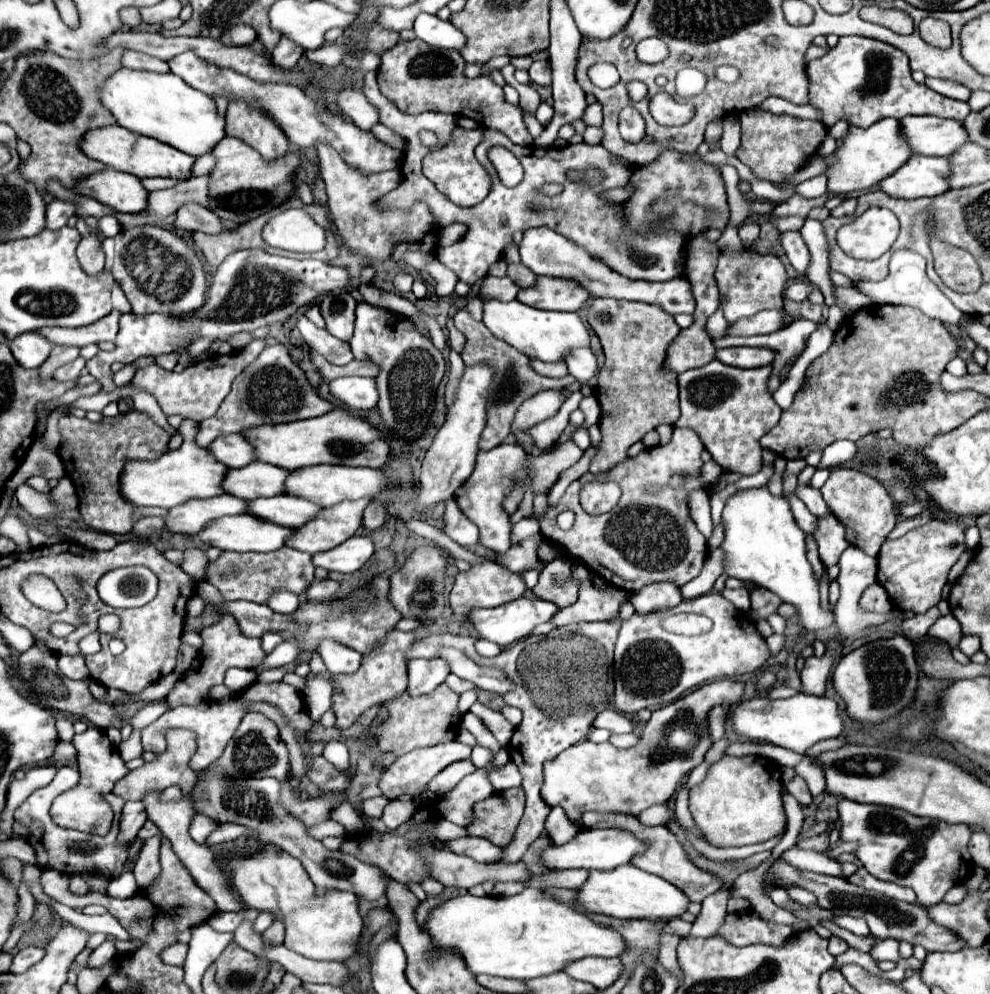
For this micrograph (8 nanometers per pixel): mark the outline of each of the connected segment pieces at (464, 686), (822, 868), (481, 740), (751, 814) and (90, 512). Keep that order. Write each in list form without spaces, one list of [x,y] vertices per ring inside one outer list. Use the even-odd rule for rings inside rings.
[[[448,675],[446,683],[448,683],[448,685],[450,685],[450,689],[452,689],[452,691],[456,691],[456,693],[464,693],[464,691],[470,691],[470,689],[472,689],[472,691],[476,691],[476,689],[478,689],[474,683],[464,681],[464,679],[456,677],[456,675]]]
[[[792,847],[780,855],[782,861],[788,861],[792,867],[800,871],[816,871],[816,873],[826,873],[826,875],[836,875],[836,877],[846,877],[842,873],[842,867],[838,861],[824,857],[822,853],[816,851],[804,851],[800,847]]]
[[[466,713],[464,717],[462,717],[462,727],[466,727],[474,737],[476,737],[476,743],[478,745],[482,745],[482,747],[490,747],[494,753],[498,753],[500,751],[500,745],[498,745],[498,741],[494,739],[494,735],[490,733],[490,729],[482,723],[482,719],[478,719],[474,713]]]
[[[724,755],[708,769],[706,779],[690,789],[690,813],[714,847],[762,843],[782,833],[786,827],[780,787],[780,771],[764,757]]]
[[[136,409],[120,415],[112,425],[90,423],[88,419],[78,419],[74,415],[64,415],[58,421],[60,429],[60,457],[66,467],[66,477],[74,481],[76,495],[80,499],[82,521],[96,529],[112,535],[126,535],[134,527],[134,505],[120,495],[120,475],[124,465],[132,459],[154,461],[166,453],[170,435],[158,429],[150,417],[138,413]]]

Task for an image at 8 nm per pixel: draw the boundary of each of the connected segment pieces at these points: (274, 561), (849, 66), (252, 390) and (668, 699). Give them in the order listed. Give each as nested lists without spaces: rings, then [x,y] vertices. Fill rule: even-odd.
[[[278,549],[274,553],[236,553],[226,551],[216,561],[210,563],[206,579],[220,589],[226,601],[248,599],[254,603],[266,603],[270,593],[278,589],[290,589],[294,593],[304,593],[314,581],[314,563],[312,555],[296,549]]]
[[[840,37],[838,45],[824,57],[806,63],[806,75],[810,81],[808,103],[822,111],[822,121],[828,127],[838,121],[848,121],[866,129],[880,119],[902,119],[906,115],[938,115],[964,121],[970,113],[968,103],[938,95],[926,85],[916,83],[906,53],[868,37]]]
[[[280,343],[266,347],[256,361],[252,361],[232,383],[232,391],[222,401],[218,413],[210,419],[204,419],[198,425],[196,443],[200,447],[208,447],[218,435],[242,433],[260,425],[274,425],[274,423],[288,423],[298,419],[320,417],[332,411],[336,403],[322,399],[318,391],[310,385],[304,371],[292,361],[288,349]]]
[[[718,591],[686,599],[666,611],[654,611],[648,615],[634,613],[628,621],[622,621],[622,629],[616,641],[614,707],[620,713],[628,715],[634,715],[644,707],[664,707],[714,677],[752,673],[762,667],[766,659],[768,647],[764,637],[758,633],[754,621],[750,621],[744,611],[738,611]],[[674,613],[706,615],[714,621],[714,627],[700,637],[668,633],[666,629],[662,629],[662,625],[658,625],[658,621]]]

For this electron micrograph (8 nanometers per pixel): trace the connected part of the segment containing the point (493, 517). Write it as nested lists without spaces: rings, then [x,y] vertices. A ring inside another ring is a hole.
[[[498,445],[490,451],[480,451],[478,453],[478,459],[476,459],[476,467],[472,471],[472,475],[468,477],[468,481],[454,493],[454,499],[456,499],[456,505],[458,509],[478,527],[480,531],[480,545],[484,545],[486,549],[492,549],[496,553],[504,553],[508,547],[510,547],[510,517],[508,513],[504,511],[502,503],[508,495],[508,491],[514,487],[514,483],[522,485],[524,479],[526,479],[526,451],[520,447],[520,445]],[[506,461],[514,461],[514,477],[516,481],[512,479],[512,473],[510,473],[510,467]]]

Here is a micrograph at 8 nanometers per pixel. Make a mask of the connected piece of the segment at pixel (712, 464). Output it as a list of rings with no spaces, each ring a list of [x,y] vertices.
[[[710,459],[708,463],[704,463],[704,467],[702,467],[702,471],[700,471],[704,483],[712,483],[712,481],[718,479],[722,473],[724,473],[724,469],[722,469],[714,459]]]

